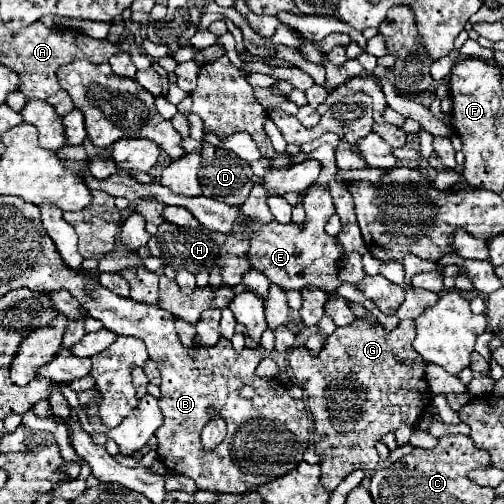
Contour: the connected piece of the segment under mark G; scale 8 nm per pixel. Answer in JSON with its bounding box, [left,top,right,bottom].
[289,319,433,491]

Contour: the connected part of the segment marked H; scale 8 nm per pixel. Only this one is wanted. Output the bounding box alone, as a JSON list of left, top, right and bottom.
[147,221,251,287]

